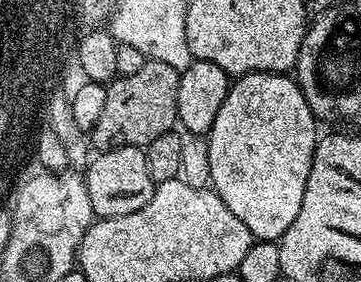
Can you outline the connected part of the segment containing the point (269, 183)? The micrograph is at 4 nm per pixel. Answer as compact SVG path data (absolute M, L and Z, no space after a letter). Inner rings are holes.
M250 72L231 83L224 106L220 106L220 114L216 114L216 122L212 122L205 141L206 164L210 167L209 183L214 191L224 206L228 206L228 210L232 210L232 214L236 214L236 218L248 226L255 241L281 240L284 230L288 230L296 214L300 214L308 170L312 170L314 147L320 139L317 127L319 125L312 110L298 89L297 79L276 72Z

